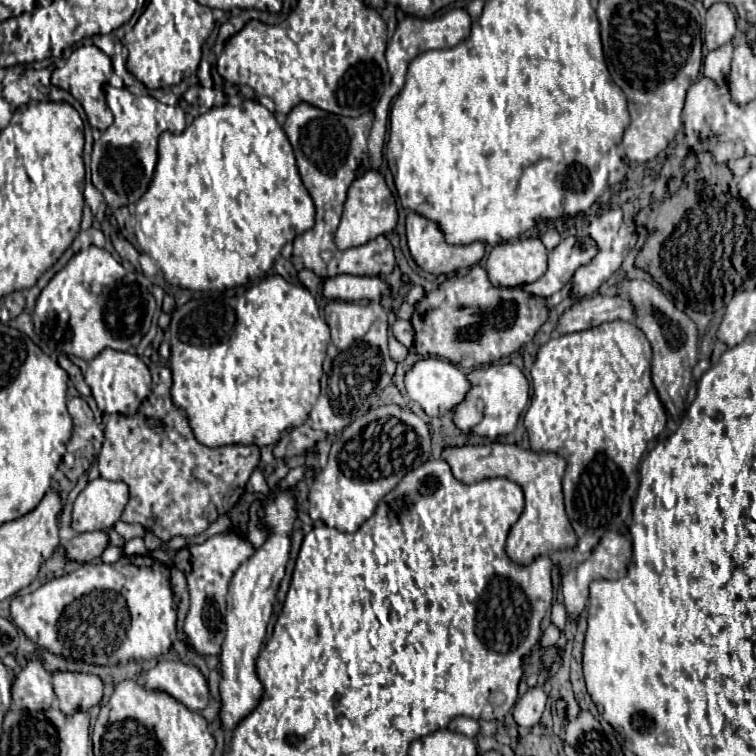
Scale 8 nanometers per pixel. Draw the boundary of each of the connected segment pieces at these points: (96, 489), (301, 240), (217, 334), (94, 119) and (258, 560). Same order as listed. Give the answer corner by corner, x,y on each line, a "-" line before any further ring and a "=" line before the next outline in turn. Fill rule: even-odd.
101,477
89,481
73,503
71,527
77,533
111,529
119,521
127,499
129,489
121,481
107,481
=
299,103
287,115
283,129
293,145
303,185
307,187
317,209
315,225
309,231
305,231
301,237
295,237
293,241
291,261
295,269
309,269
319,277
335,277
341,273
359,275
359,277
391,275
395,267
395,255
387,237
377,237
365,245
347,251
339,251
333,239
345,205
347,187
359,175
361,161
367,151
367,137
371,125
373,125
373,113
363,113
357,119
351,119
351,117
341,117
341,115
321,111
319,107
313,107
309,103
=
269,275
269,277
261,279
257,285
245,289
245,293
241,293
241,295
217,293
217,295
209,295
209,297
203,297
203,299
191,299
183,307
175,309
175,313
171,315
169,339
171,339
171,371
173,371
171,395
173,395
173,403
179,409
185,411
195,439
199,443
207,445
207,447
223,447
223,445
235,445
235,443
257,445
257,447
275,445
281,439
283,433
291,431
293,427
299,427
301,423
305,423
309,411
317,403
319,379
323,375
321,365
323,365
323,359
325,359
325,347
329,345
329,327
327,327
325,319
319,313
315,297
305,287
285,281
281,275
=
83,45
83,47
77,47
71,53
71,57
65,63
65,67
53,71
51,85
71,93
83,105
91,127
99,129
99,131
105,131
113,123
113,115
111,115
111,111
109,111
107,103
105,103
105,93
103,93
103,85
109,81
111,73
113,73
113,67
111,67
109,55
105,55
95,45
=
281,491
279,495
271,497
271,501
265,501
265,517
261,519
261,523
265,527
269,527
273,531
273,535
267,539
267,543
263,547
259,547
255,551
255,555
249,561
245,561
237,569
237,573
229,585
227,617
225,617
227,633
225,633
225,641
223,641
221,655
219,655
219,659
221,659
219,717
221,717
221,727
225,731
233,731
237,727
237,723
259,705
259,701
263,697
263,683
257,677
255,661
257,661
259,649
265,639
265,631
267,631
267,623
271,619
271,609
273,609
273,601
275,601
279,583
285,575
285,563
289,559
289,549
291,549
291,541
287,535
291,533
295,519
297,519
297,509
295,509
293,491

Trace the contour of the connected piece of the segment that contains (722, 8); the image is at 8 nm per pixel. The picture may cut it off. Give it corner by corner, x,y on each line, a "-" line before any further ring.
715,3
707,9
705,17
705,47
709,51
729,43
737,31
735,15
727,3

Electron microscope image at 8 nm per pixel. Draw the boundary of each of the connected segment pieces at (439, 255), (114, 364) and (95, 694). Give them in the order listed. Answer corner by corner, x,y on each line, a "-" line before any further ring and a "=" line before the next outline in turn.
417,213
407,215
405,229
407,229
407,245
409,245
413,261
423,271
433,273
433,275
449,275
453,271
459,271
461,267
469,269
471,265
477,265
481,261
483,253
485,253
485,245
481,241
475,241
475,243
469,243
469,245
447,245
439,225
421,217
421,215
417,215
=
105,349
101,355
97,355
93,361
89,361
89,367
85,371
85,383
91,387
91,393
97,401
99,411
106,414
119,413
133,417
139,409
139,405
149,397
151,393
151,373
147,365
131,353
=
53,673
53,689
59,699
59,709
65,715
89,711
103,699
103,683
97,675
83,673

